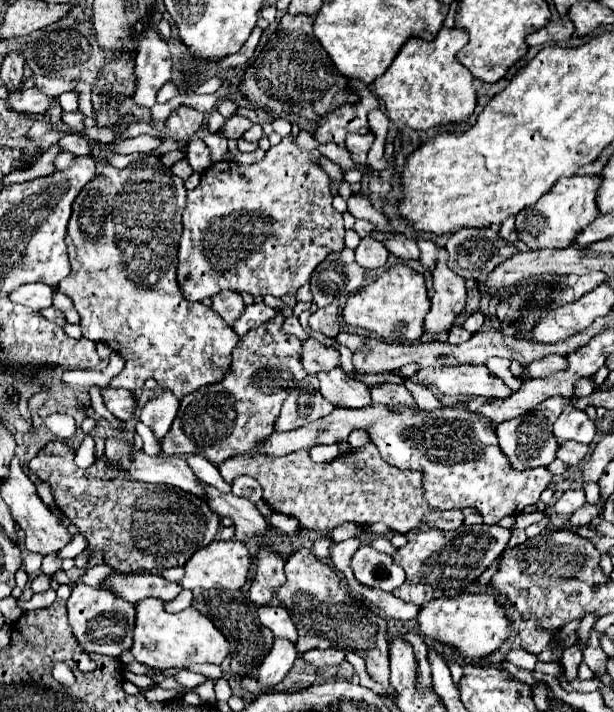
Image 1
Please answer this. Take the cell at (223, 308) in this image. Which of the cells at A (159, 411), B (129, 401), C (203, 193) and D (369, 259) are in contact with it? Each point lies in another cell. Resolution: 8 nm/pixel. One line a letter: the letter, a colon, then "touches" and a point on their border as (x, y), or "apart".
A: apart
B: apart
C: touches (227, 290)
D: apart

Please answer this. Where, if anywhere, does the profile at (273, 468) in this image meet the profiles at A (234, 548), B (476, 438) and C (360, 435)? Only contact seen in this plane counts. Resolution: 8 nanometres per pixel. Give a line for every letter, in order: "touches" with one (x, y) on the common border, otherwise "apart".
A: apart
B: touches (422, 477)
C: touches (362, 445)

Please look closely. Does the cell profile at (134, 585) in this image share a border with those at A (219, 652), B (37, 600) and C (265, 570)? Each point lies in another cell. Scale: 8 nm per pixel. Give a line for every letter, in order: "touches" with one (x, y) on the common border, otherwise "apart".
A: touches (151, 598)
B: apart
C: apart

